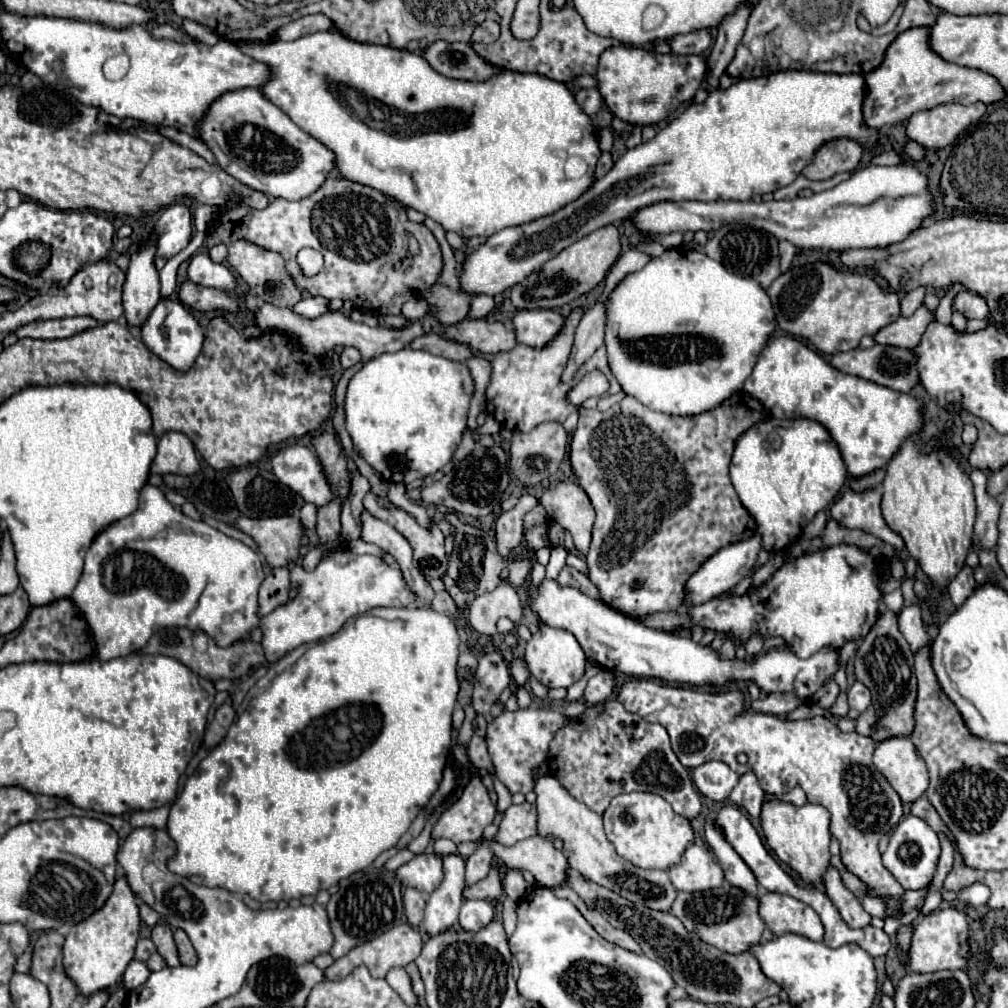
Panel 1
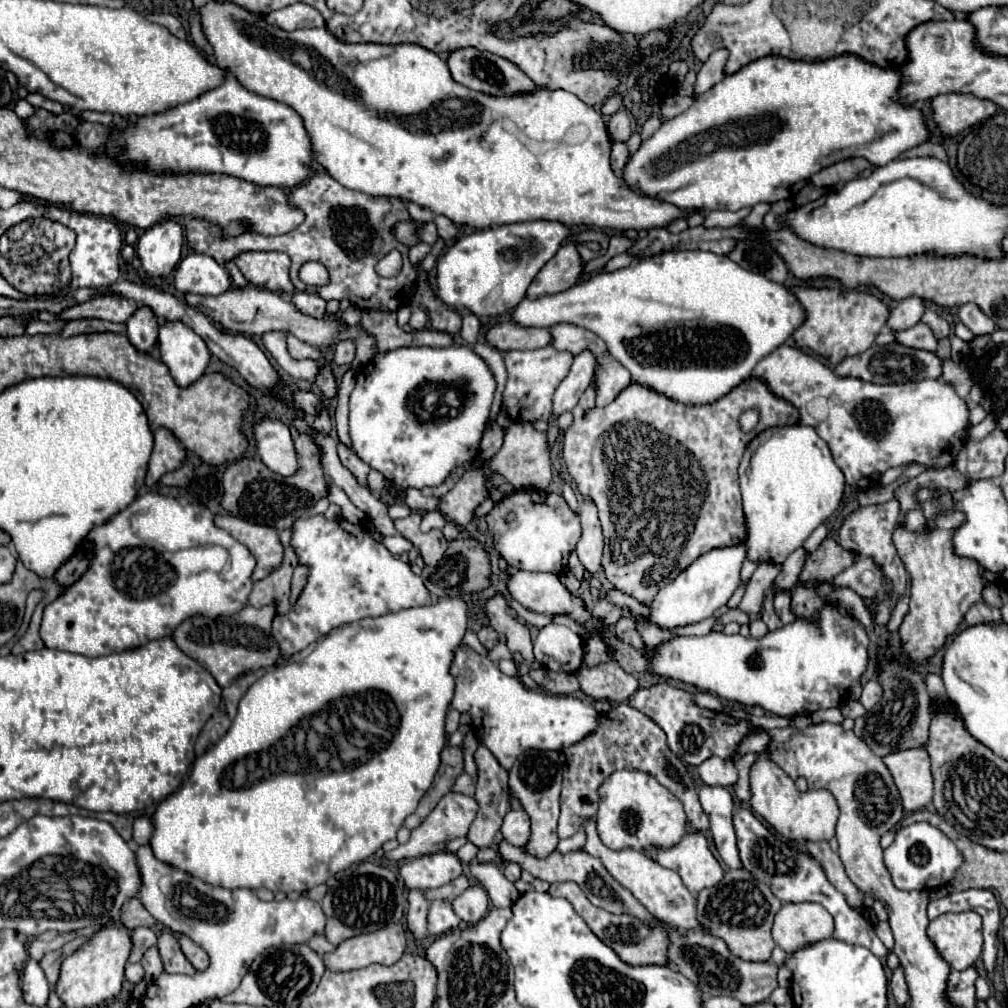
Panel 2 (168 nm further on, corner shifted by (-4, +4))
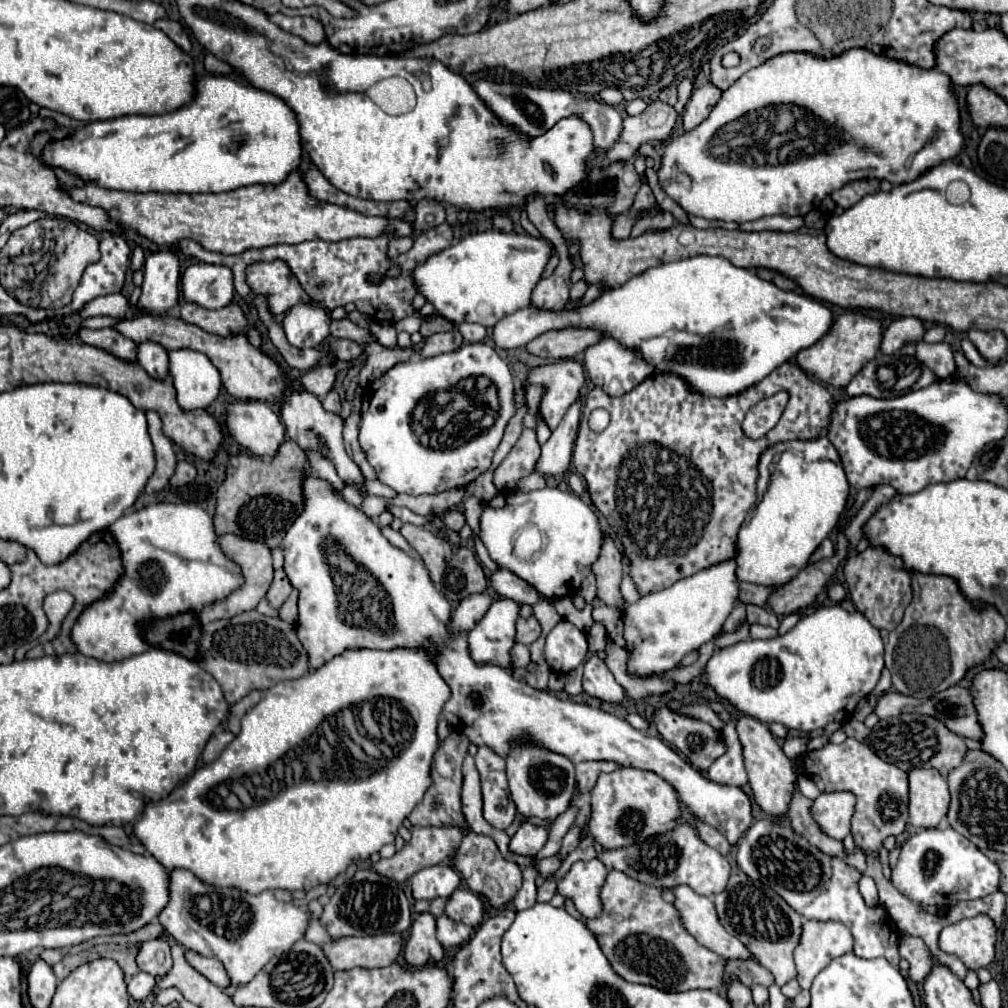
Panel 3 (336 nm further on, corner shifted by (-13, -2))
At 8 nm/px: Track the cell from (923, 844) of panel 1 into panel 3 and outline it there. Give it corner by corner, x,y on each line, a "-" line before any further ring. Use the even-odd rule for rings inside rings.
950,826
926,828
910,836
892,868
892,884
914,902
952,906
960,900
974,900
998,890
1000,870
968,838

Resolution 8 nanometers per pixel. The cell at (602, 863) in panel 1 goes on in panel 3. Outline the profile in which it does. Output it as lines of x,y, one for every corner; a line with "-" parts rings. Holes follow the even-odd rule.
674,886
670,892
676,898
674,908
680,914
684,930
688,930
702,946
714,950
724,960
752,958
748,948
722,928
710,898
696,894
688,886

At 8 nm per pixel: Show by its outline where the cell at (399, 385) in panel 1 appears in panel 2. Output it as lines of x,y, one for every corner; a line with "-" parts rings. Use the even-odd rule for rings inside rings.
471,346
397,348
393,352
375,356
357,374
357,384
355,390
351,392
351,400
349,400
351,448
357,452
361,460
365,460
373,470
381,472
391,484
397,484
401,488
417,488
417,490
425,486
439,486
457,466
477,458
481,436
489,424
489,408
493,402
495,388
497,384
487,362
479,354
475,354
-
427,382
447,384
465,392
461,406
453,410
453,416
449,414
443,416
441,412
431,412
427,416
423,408
411,406
411,396
419,392
417,388
421,388

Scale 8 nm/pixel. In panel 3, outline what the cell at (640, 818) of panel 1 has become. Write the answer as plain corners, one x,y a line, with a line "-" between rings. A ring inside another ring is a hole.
620,768
610,774
600,774
592,790
590,804
592,818
588,822
588,830
606,850
634,846
654,834
674,830
680,822
678,792
658,774
638,768

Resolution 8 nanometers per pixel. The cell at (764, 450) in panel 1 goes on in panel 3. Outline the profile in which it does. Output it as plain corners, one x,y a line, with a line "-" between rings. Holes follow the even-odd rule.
826,436
812,438
812,440
790,440
768,448
766,454
762,454
760,458
760,472
770,472
770,482
764,492
764,498
752,508
752,512
748,514
748,520
742,524
738,532
736,576
742,582
776,586
776,584
790,582
806,566
810,554
820,546
820,542
834,530
834,526
840,520
840,514
846,508
850,484
840,464
838,452

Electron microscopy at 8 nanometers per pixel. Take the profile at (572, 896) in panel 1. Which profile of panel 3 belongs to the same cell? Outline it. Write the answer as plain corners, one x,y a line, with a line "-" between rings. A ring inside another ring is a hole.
610,870
600,890
600,898
602,914
598,918
582,918
570,900
566,900
564,910
592,930
608,962
624,980
650,984
668,992
682,992
690,988
716,990
720,986
724,958
700,946
696,938
682,928
676,908
662,900
662,892
658,888
634,882
634,878
620,870

